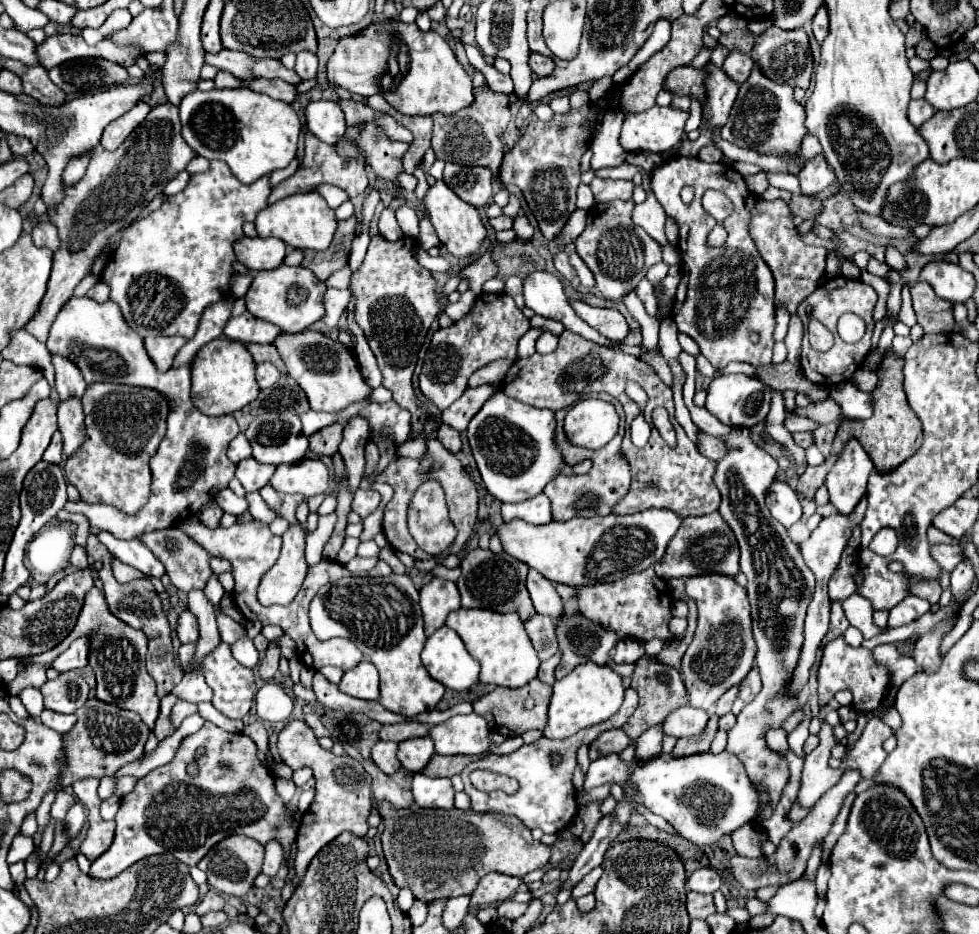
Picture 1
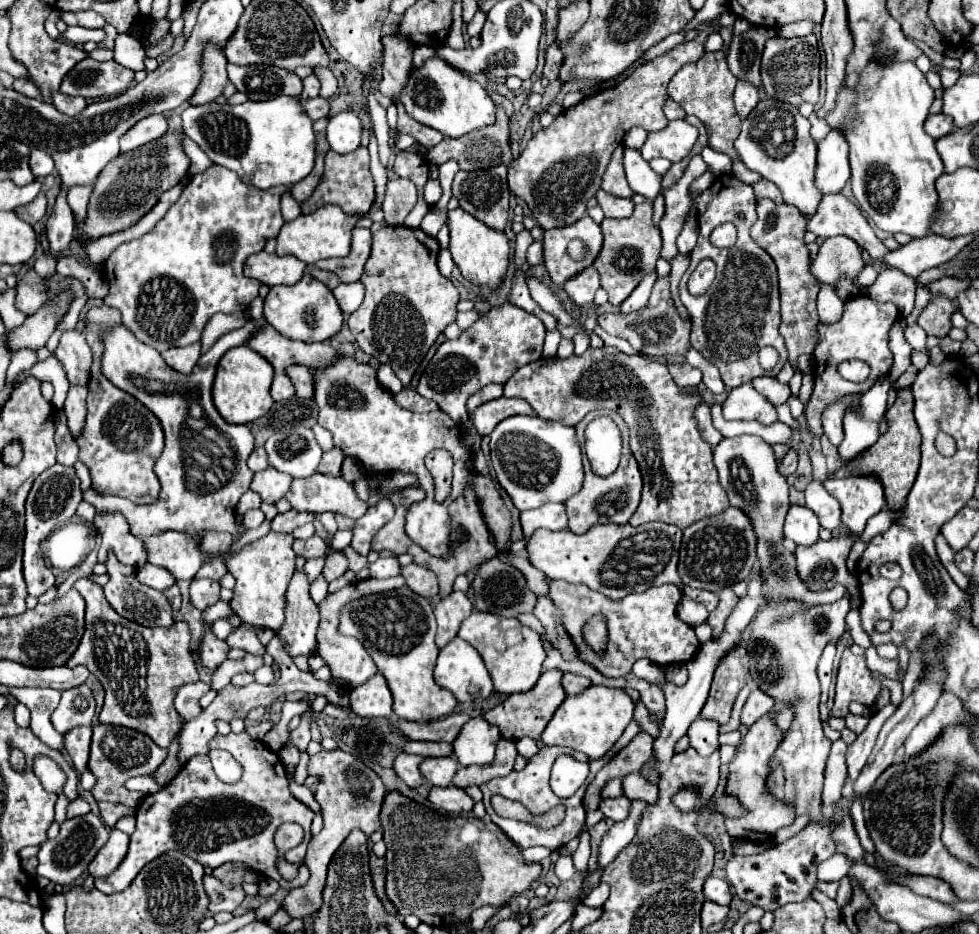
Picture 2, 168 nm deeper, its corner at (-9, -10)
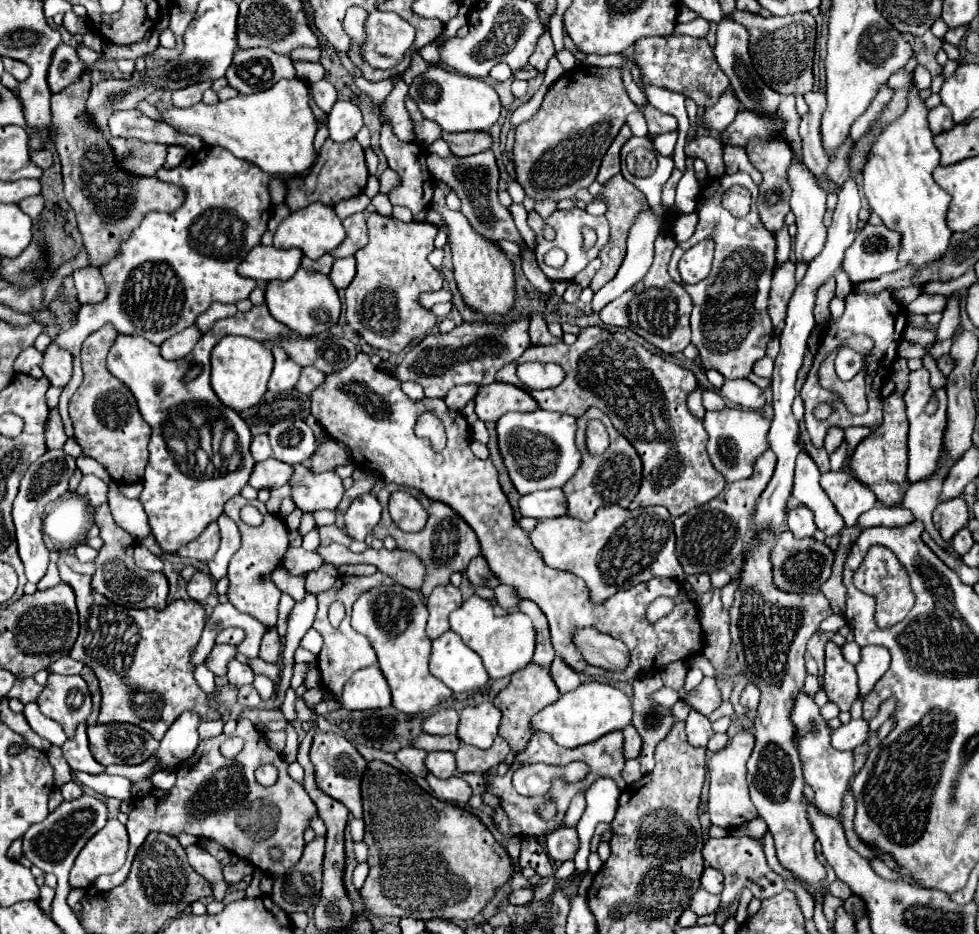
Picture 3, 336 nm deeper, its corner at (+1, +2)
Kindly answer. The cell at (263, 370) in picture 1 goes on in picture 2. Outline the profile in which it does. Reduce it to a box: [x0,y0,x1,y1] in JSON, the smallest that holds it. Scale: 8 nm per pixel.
[270,373,294,401]

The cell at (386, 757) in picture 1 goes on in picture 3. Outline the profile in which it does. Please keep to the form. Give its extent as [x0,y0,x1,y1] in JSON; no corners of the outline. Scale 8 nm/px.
[396,747,430,777]

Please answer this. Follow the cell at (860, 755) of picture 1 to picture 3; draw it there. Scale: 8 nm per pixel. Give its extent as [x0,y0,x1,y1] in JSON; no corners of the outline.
[832,719,868,751]

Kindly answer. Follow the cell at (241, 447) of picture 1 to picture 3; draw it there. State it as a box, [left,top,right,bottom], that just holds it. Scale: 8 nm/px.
[250,435,272,461]

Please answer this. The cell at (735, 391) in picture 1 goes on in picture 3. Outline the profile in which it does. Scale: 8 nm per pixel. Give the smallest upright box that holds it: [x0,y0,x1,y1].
[720,379,766,411]

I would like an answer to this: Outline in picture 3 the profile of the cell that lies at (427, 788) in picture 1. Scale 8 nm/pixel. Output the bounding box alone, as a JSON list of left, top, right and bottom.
[428,775,472,805]

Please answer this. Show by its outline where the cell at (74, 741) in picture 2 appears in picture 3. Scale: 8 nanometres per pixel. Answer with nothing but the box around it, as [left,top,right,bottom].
[62,723,106,775]

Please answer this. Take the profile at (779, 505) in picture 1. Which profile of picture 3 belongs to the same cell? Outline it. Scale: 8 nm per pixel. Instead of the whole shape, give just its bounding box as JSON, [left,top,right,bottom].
[786,505,816,539]

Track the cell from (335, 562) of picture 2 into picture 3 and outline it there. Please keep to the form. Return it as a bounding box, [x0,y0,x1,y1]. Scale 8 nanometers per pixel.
[306,565,338,593]

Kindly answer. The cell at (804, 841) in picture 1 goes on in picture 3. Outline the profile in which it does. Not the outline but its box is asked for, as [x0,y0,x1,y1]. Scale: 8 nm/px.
[702,837,784,911]

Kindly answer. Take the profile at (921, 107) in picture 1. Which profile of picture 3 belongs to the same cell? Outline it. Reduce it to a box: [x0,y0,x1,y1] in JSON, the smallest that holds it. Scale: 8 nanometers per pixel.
[928,105,954,135]

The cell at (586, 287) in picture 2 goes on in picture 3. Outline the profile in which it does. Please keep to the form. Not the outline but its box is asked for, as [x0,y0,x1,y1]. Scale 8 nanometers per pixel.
[574,257,602,287]

